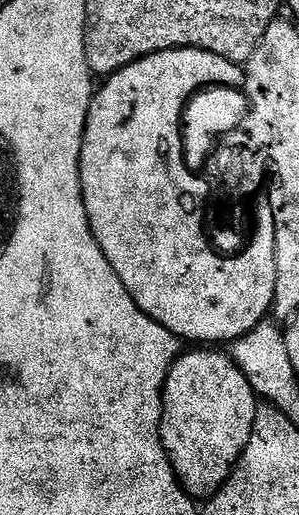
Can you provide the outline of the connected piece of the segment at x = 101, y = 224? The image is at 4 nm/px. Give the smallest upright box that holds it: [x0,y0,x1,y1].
[79,50,277,344]

